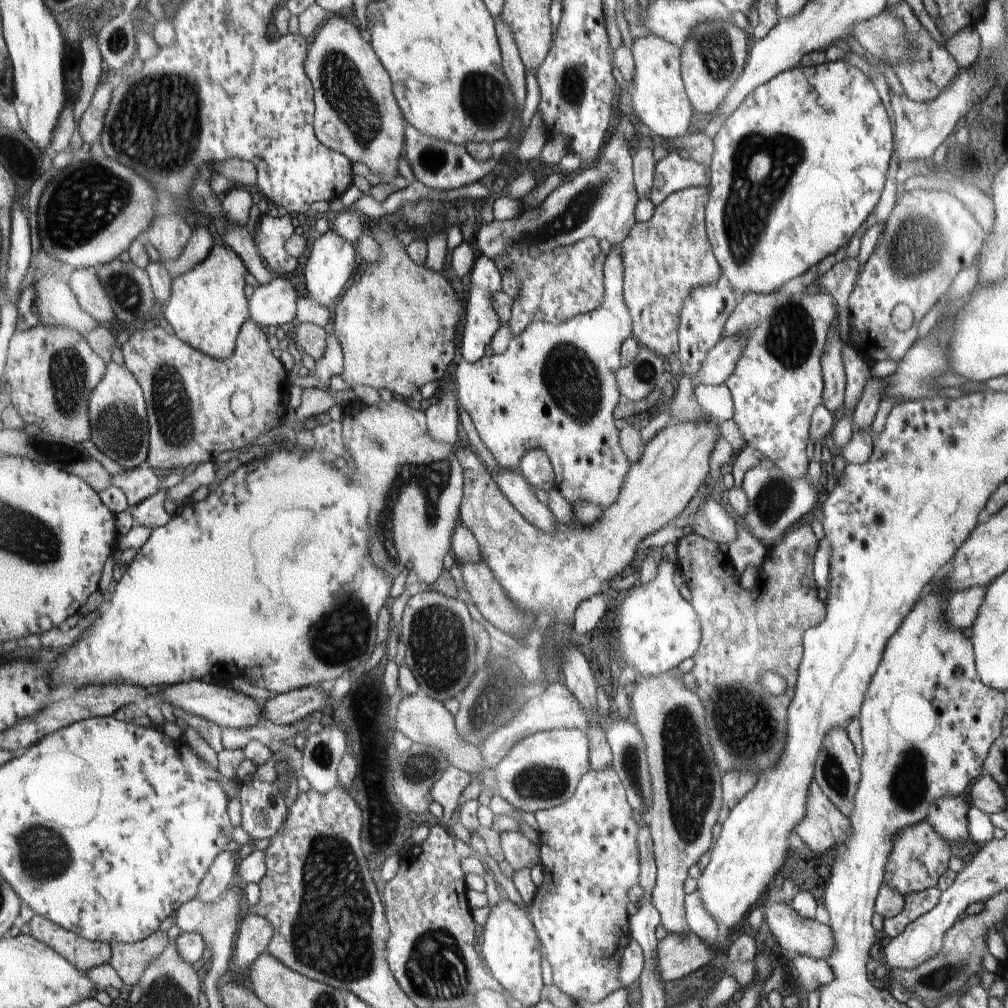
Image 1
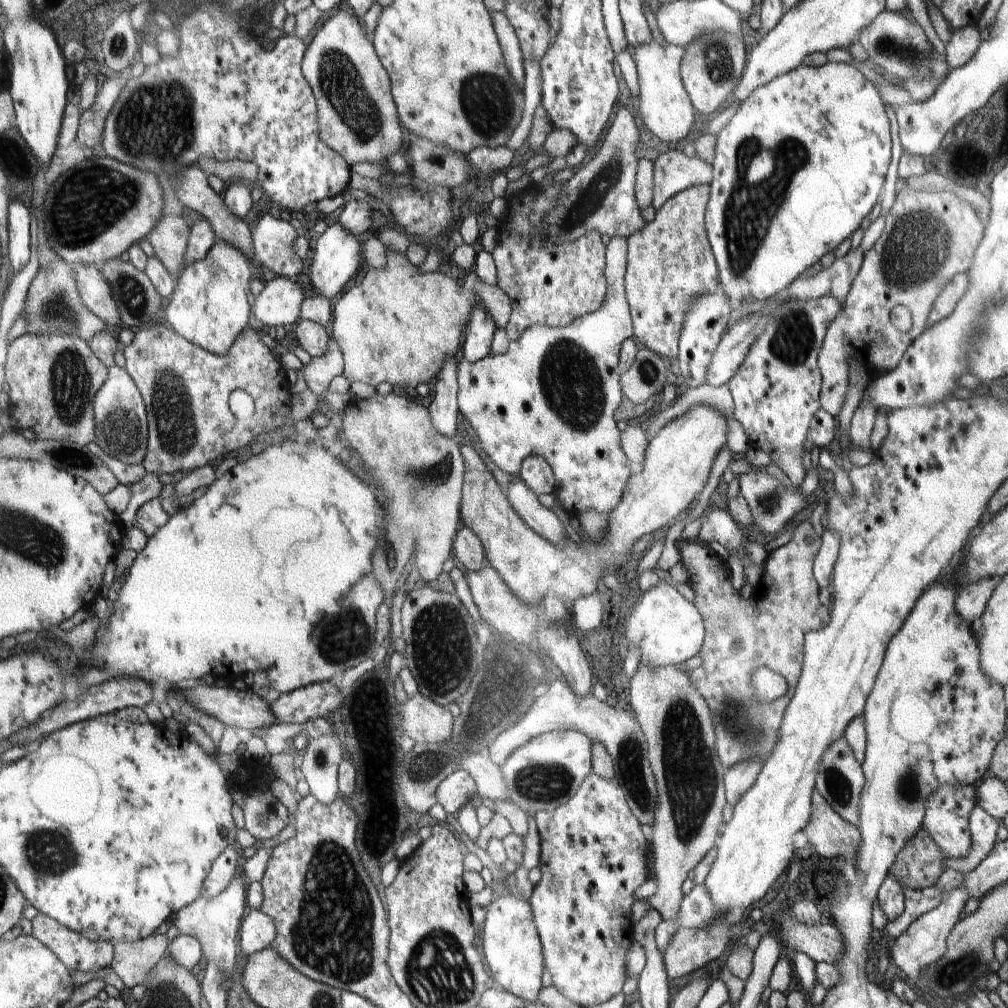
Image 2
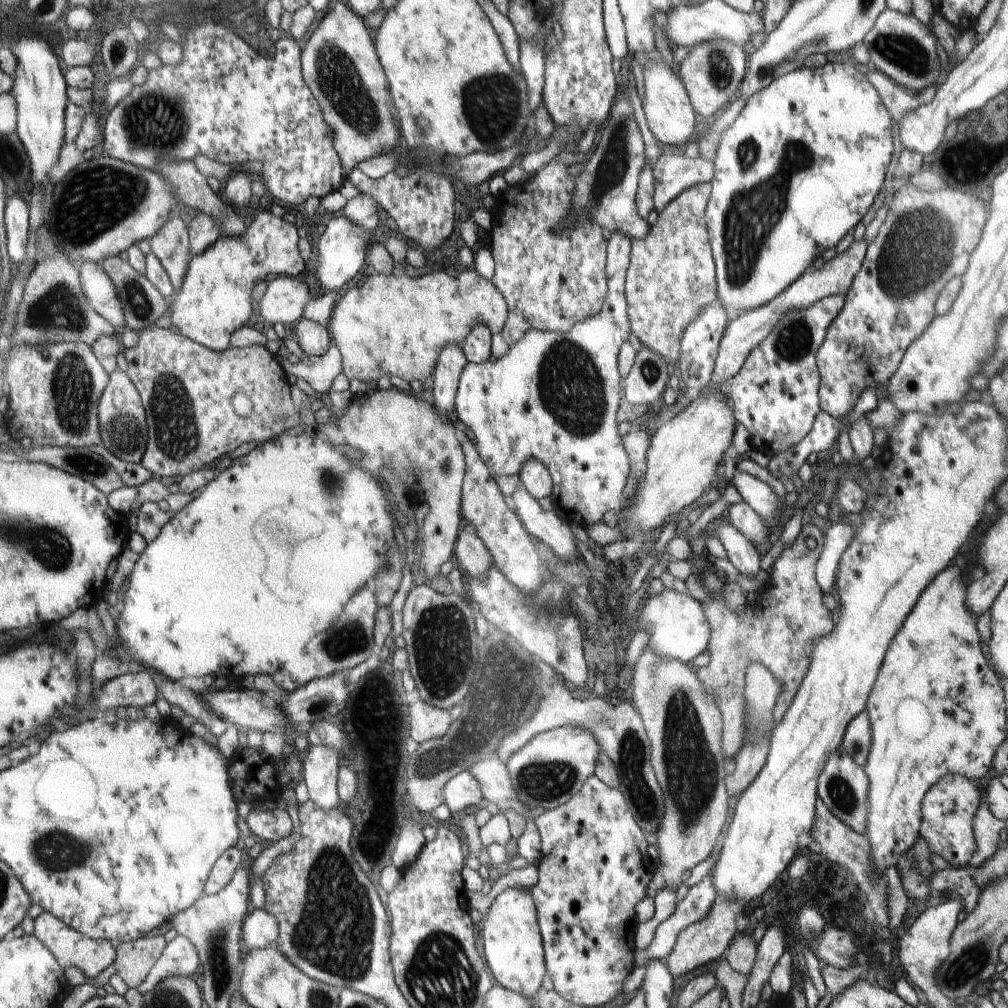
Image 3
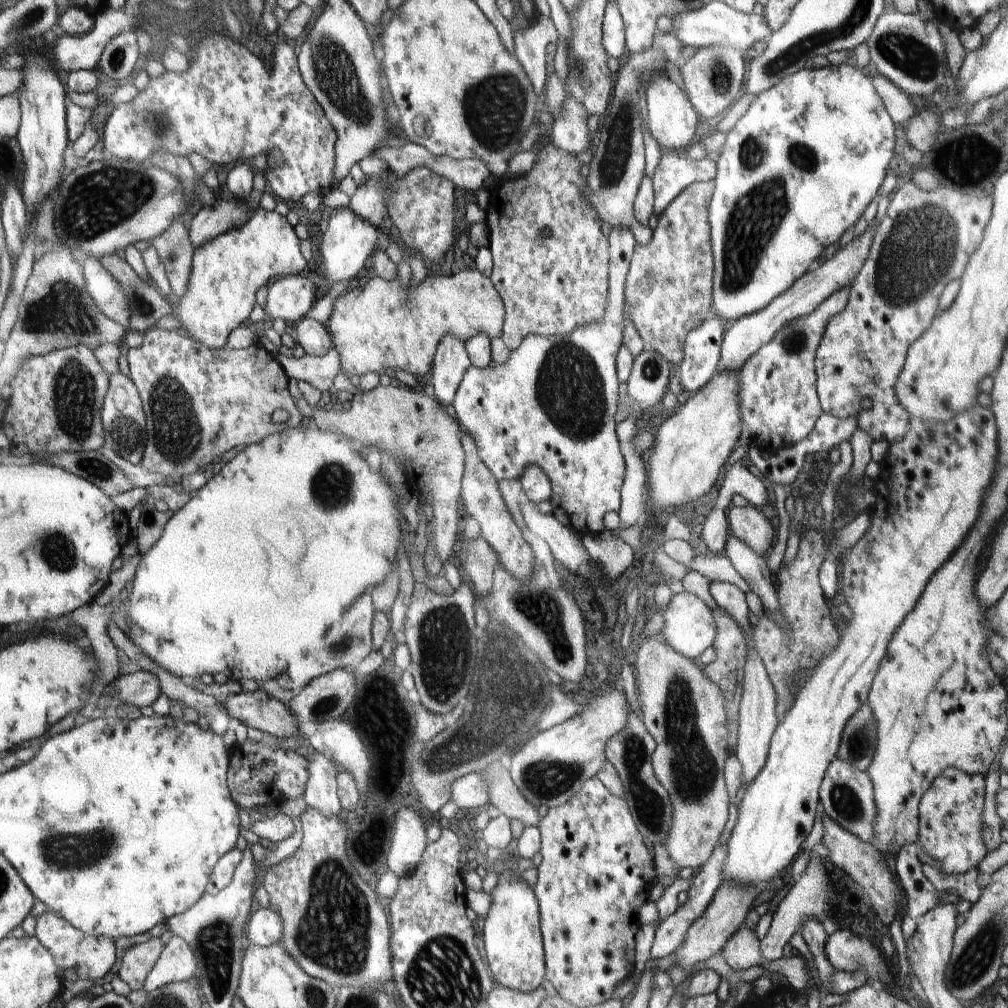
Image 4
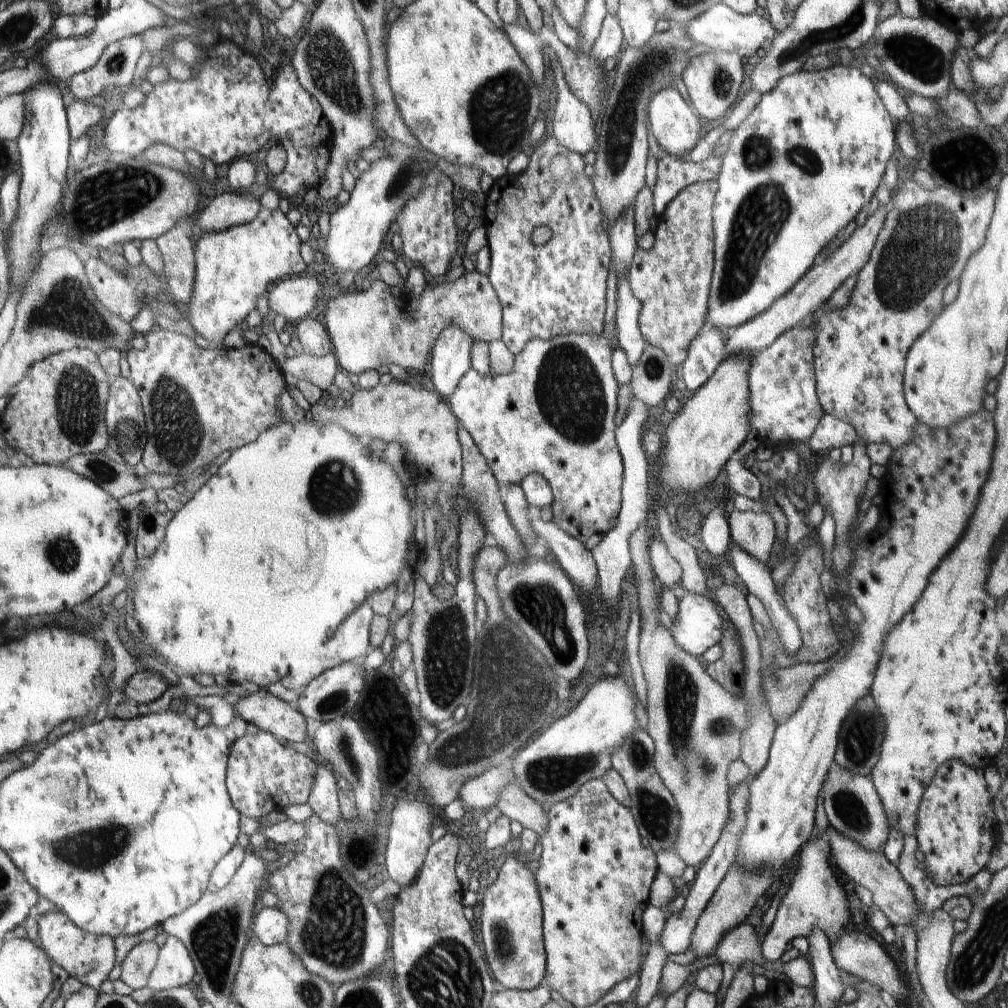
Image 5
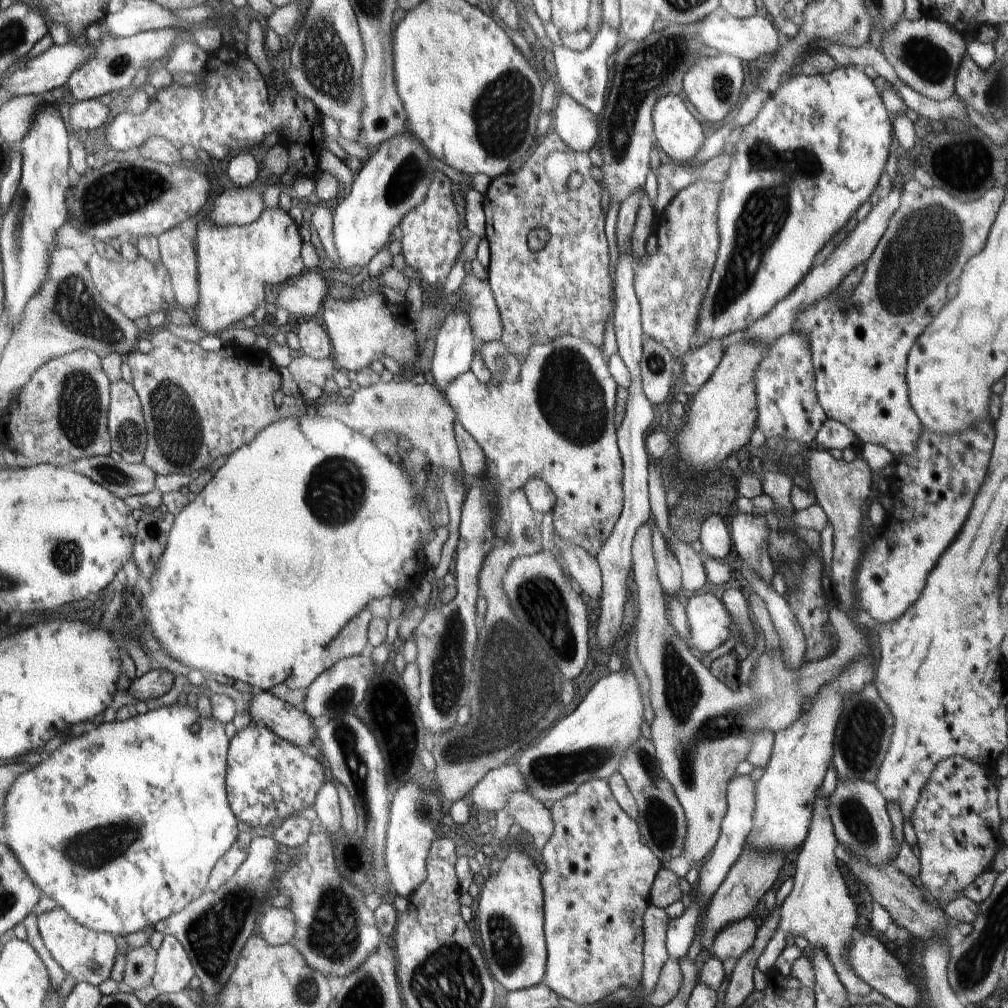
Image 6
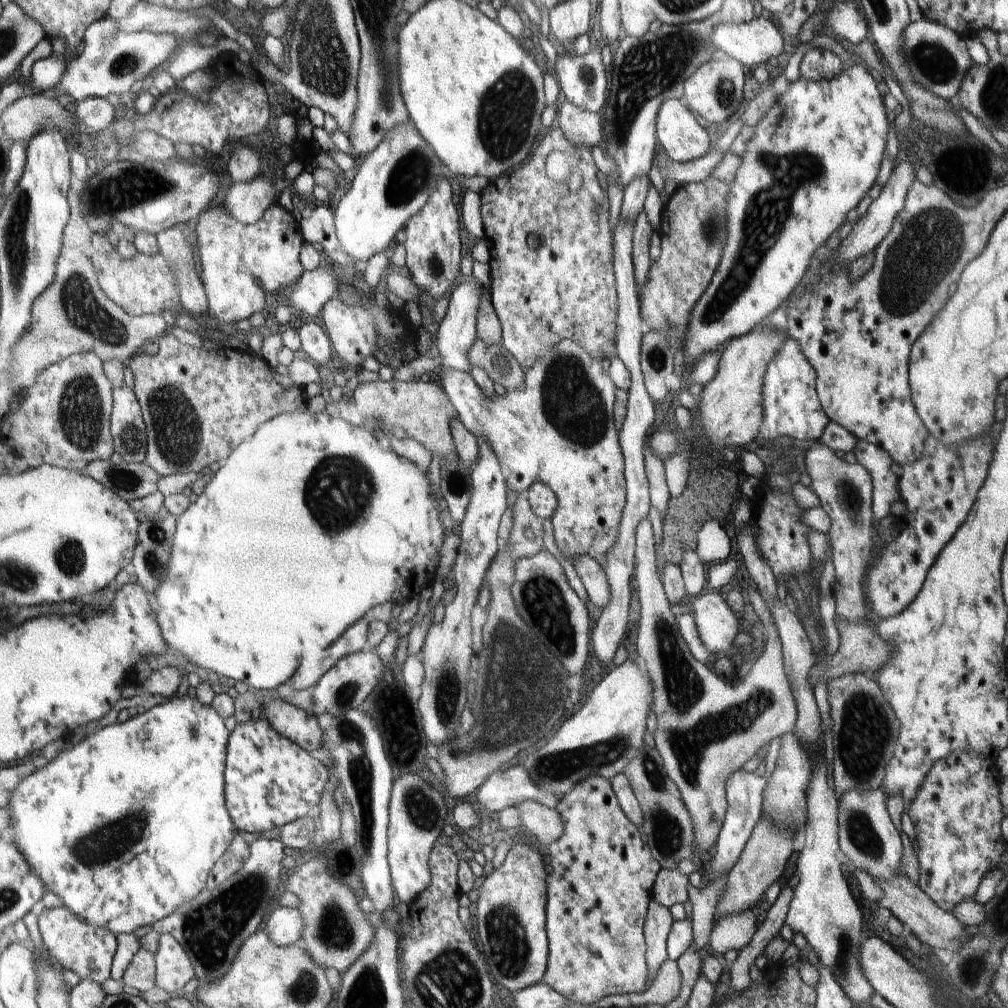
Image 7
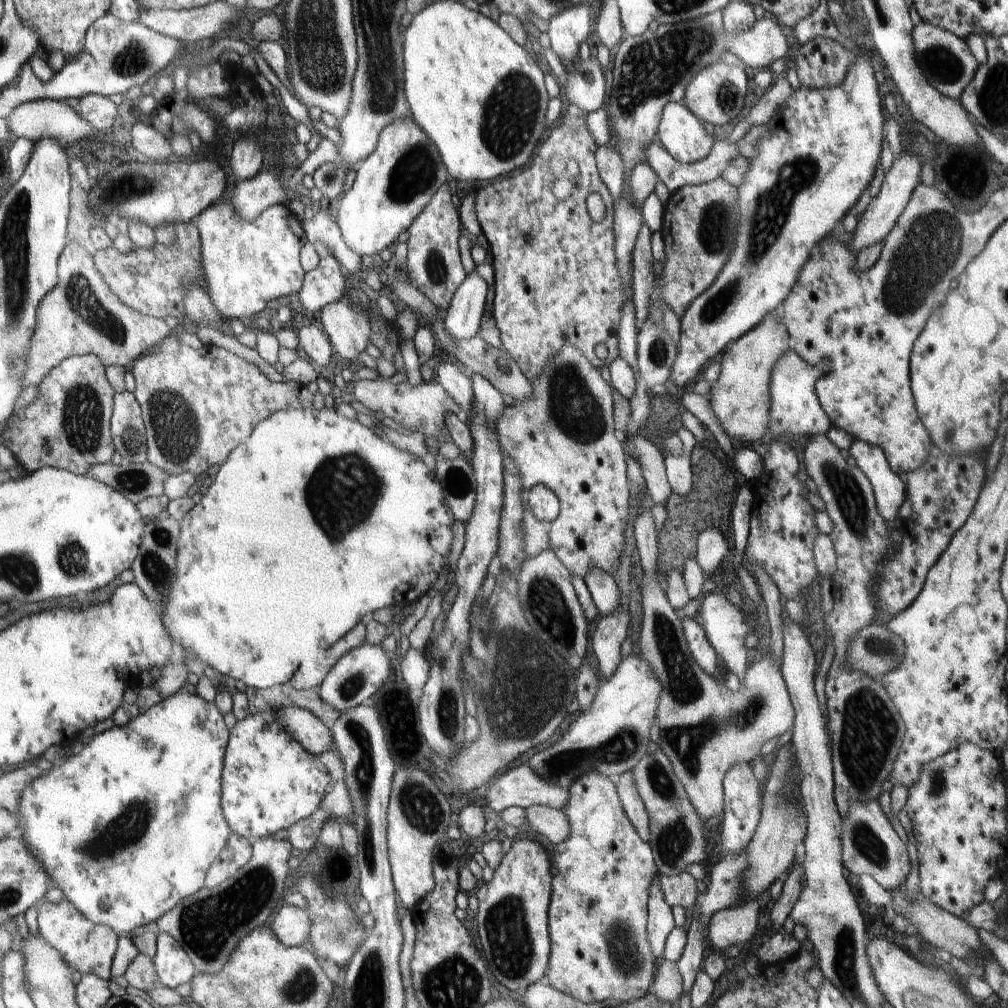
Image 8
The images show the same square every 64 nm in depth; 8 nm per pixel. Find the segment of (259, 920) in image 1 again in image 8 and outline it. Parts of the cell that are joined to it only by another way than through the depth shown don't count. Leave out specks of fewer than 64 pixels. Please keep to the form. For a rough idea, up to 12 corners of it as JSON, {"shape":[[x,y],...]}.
{"shape":[[284,905],[270,926],[284,946],[304,946],[310,918]]}

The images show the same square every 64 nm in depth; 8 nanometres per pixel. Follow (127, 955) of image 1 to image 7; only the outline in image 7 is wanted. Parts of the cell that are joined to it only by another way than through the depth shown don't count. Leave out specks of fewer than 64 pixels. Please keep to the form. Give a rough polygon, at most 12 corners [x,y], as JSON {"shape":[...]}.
{"shape":[[136,952],[122,982],[141,992],[154,988],[155,955]]}

